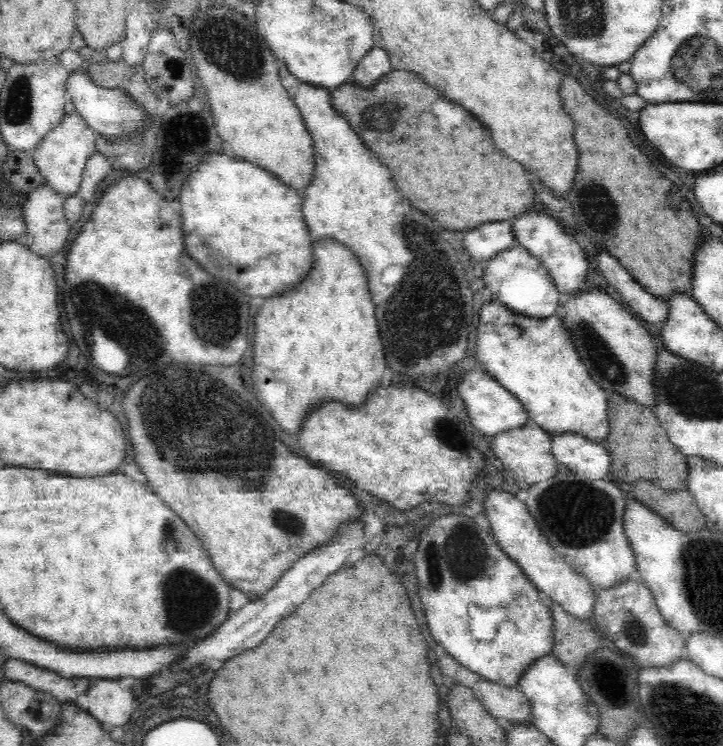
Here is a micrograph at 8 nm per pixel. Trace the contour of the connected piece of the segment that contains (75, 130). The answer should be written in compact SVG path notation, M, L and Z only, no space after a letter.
M72 112L62 115L62 118L39 138L31 152L34 164L40 176L57 193L63 196L78 194L86 159L91 152L96 151L95 136L96 133L86 121L77 112Z

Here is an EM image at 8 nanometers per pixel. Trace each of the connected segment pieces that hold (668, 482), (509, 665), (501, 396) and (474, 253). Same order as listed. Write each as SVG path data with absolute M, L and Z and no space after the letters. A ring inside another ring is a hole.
M608 394L606 406L609 422L608 436L603 442L610 459L610 472L614 478L636 482L648 478L659 487L667 489L685 488L687 466L685 457L670 443L666 430L655 417L653 409L639 404L622 394Z
M444 514L436 516L432 522L426 520L418 542L418 552L414 555L414 566L418 574L420 586L420 602L426 612L426 622L430 628L432 638L436 640L439 648L454 657L462 666L474 673L490 679L490 681L504 683L514 687L519 674L536 658L551 652L553 643L553 618L549 608L542 604L538 598L539 591L524 576L515 562L504 554L494 542L490 532L480 528L472 517L462 514ZM504 604L506 616L496 626L496 638L490 642L476 640L470 630L470 606L478 608L494 608Z
M477 367L460 375L458 394L465 404L470 422L482 434L492 436L498 434L498 432L504 432L504 430L522 428L529 421L526 409L518 398L515 398L508 390L504 389L484 368Z
M511 221L480 224L472 230L462 232L462 246L466 248L472 258L489 261L498 251L516 245L511 234Z

